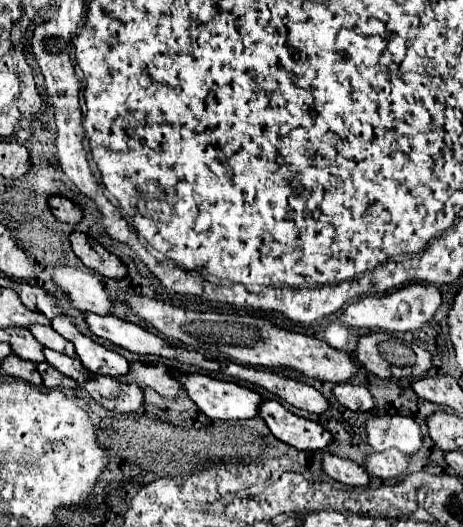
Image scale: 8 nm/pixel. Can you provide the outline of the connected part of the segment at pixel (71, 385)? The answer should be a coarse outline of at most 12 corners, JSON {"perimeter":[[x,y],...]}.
{"perimeter":[[40,363],[38,373],[48,389],[68,387],[76,389],[78,383],[60,375],[50,363]]}

